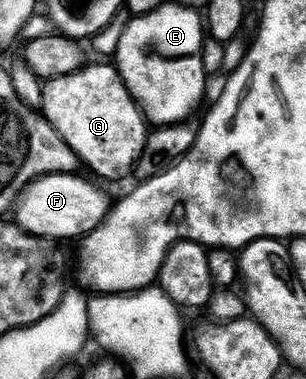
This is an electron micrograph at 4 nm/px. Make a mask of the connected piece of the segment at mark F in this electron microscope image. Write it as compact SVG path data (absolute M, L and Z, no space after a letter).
M55 173L52 177L33 181L16 202L16 224L33 237L51 239L82 239L96 227L100 227L112 208L111 202L106 202L105 195L93 185L93 180L85 181L78 176Z

